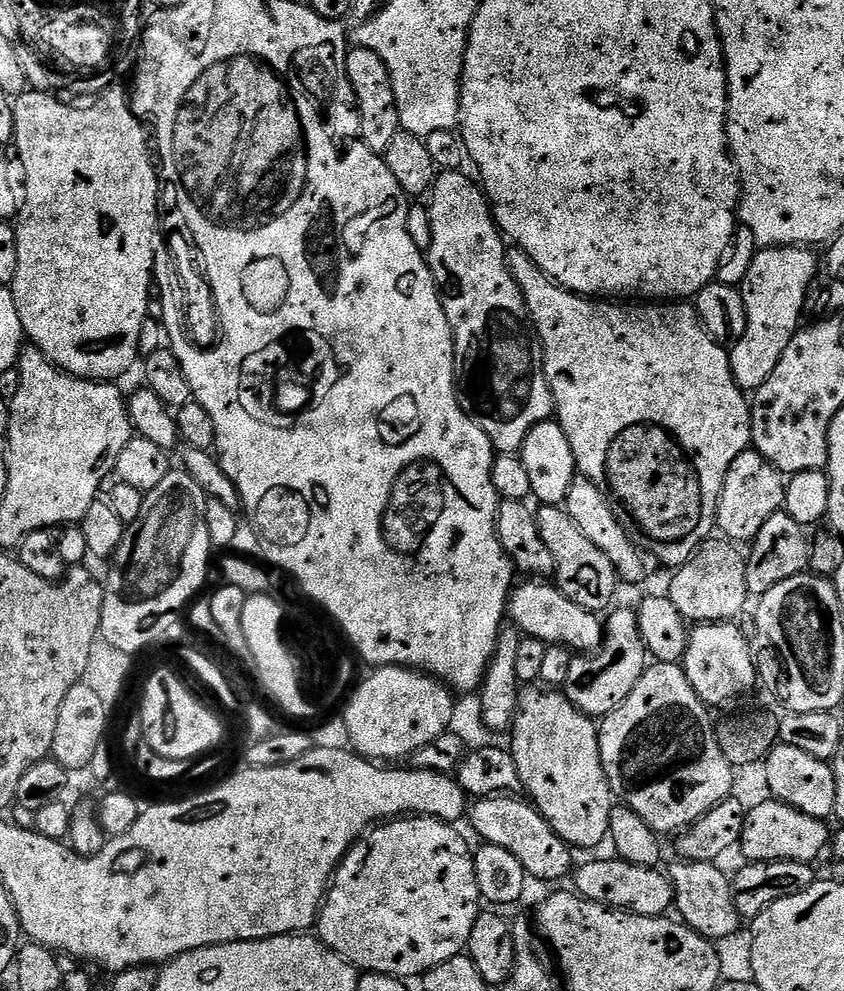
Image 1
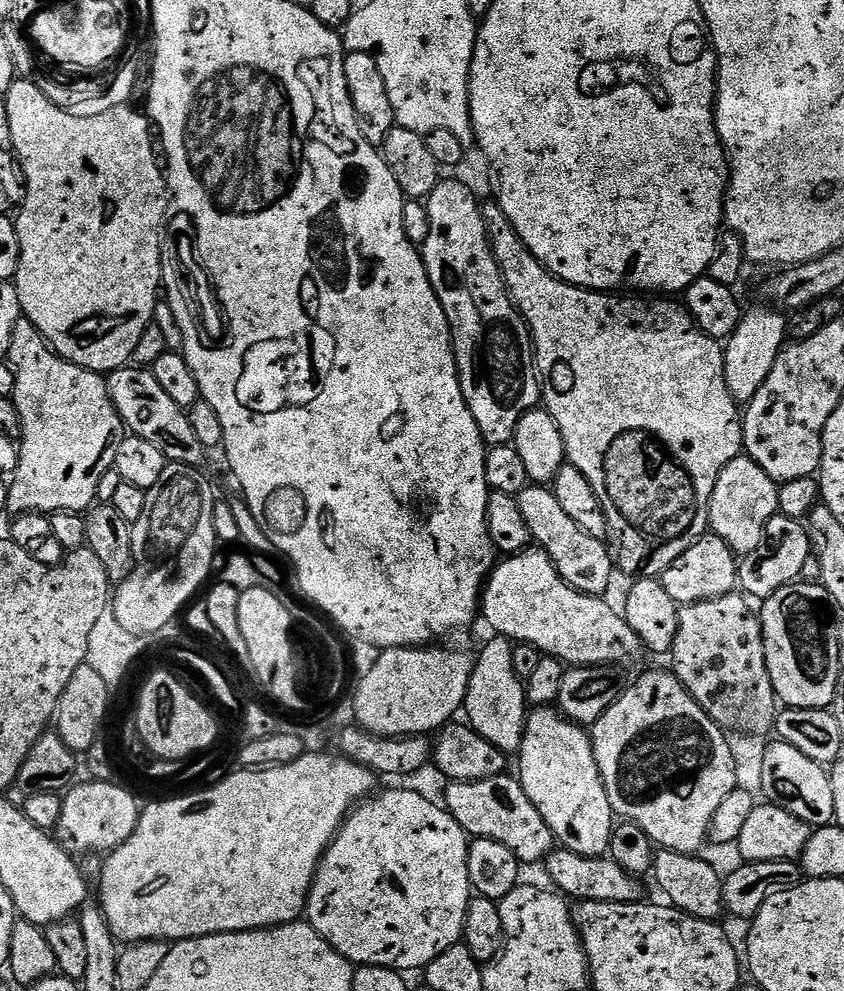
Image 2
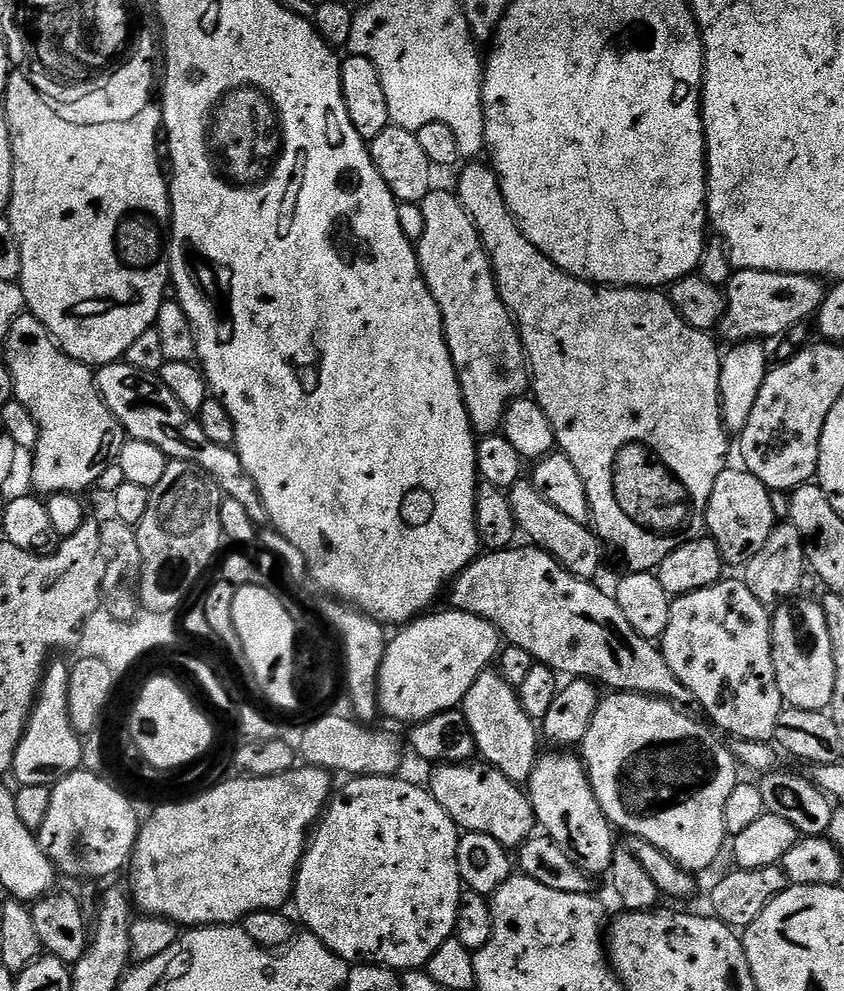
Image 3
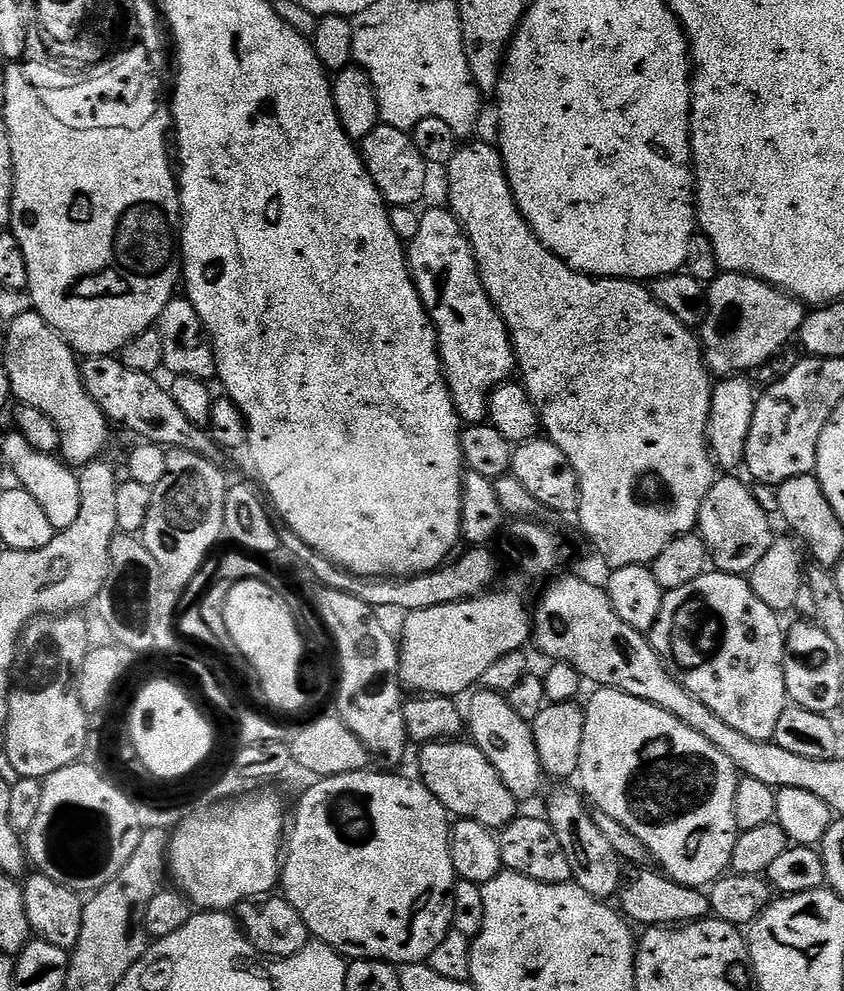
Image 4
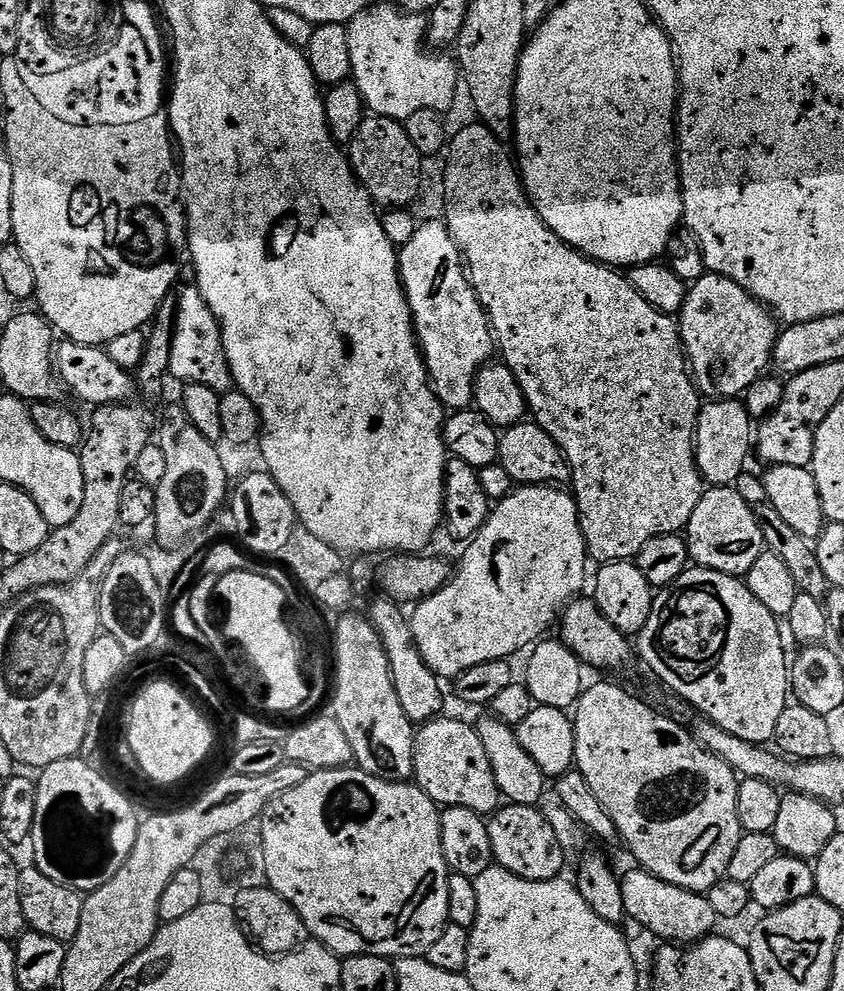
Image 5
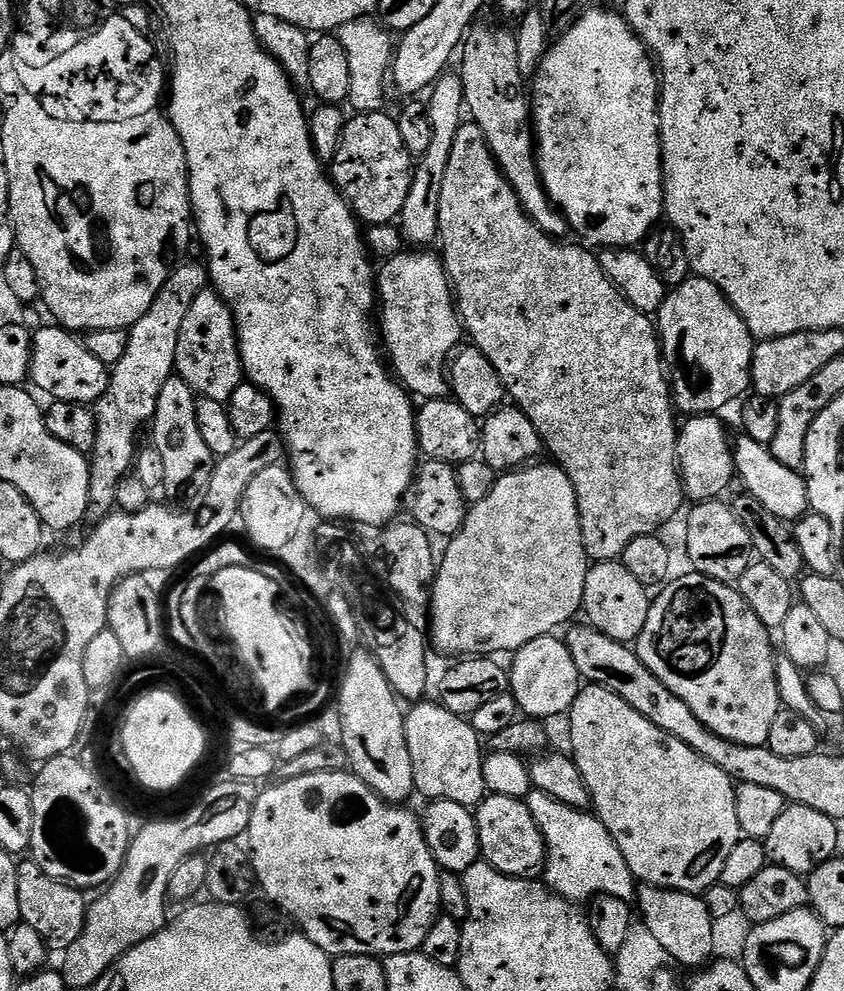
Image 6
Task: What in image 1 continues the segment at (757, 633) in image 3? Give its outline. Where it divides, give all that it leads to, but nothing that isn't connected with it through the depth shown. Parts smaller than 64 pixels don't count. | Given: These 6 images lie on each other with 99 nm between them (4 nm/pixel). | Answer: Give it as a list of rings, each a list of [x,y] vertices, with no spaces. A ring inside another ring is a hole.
[[[736,622],[696,624],[688,634],[682,667],[690,686],[694,686],[694,694],[712,710],[746,695],[758,684],[753,645],[738,625]]]

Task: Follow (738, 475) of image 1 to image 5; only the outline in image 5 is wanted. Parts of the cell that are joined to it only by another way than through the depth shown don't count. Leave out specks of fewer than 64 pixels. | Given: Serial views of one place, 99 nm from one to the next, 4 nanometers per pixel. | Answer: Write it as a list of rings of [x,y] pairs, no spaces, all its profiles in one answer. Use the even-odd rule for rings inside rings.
[[[712,486],[701,495],[698,506],[694,506],[694,514],[690,514],[686,543],[693,565],[744,578],[750,566],[758,562],[765,546],[753,505],[748,505],[743,494],[736,490],[732,486]]]

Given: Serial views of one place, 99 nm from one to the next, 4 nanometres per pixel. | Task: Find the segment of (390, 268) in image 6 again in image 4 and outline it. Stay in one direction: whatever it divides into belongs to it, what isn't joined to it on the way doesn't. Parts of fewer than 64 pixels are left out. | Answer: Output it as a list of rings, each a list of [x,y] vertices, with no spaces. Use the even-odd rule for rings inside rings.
[[[447,207],[430,209],[428,213],[420,216],[418,234],[414,239],[407,241],[406,255],[408,268],[412,271],[412,281],[416,284],[428,317],[432,319],[432,325],[436,328],[436,342],[444,370],[444,380],[448,384],[456,413],[465,425],[483,424],[488,418],[488,395],[499,384],[509,383],[517,371],[516,353],[512,351],[512,338],[504,325],[504,319],[500,317],[482,286],[476,269],[476,259],[468,237],[464,234],[463,224]]]

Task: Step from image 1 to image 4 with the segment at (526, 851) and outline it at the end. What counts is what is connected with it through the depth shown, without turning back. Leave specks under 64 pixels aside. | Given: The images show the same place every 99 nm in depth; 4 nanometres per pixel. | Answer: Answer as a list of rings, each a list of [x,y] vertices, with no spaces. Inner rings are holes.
[[[433,742],[420,751],[419,779],[453,817],[473,820],[493,830],[505,828],[518,815],[518,803],[490,759],[473,742]]]

